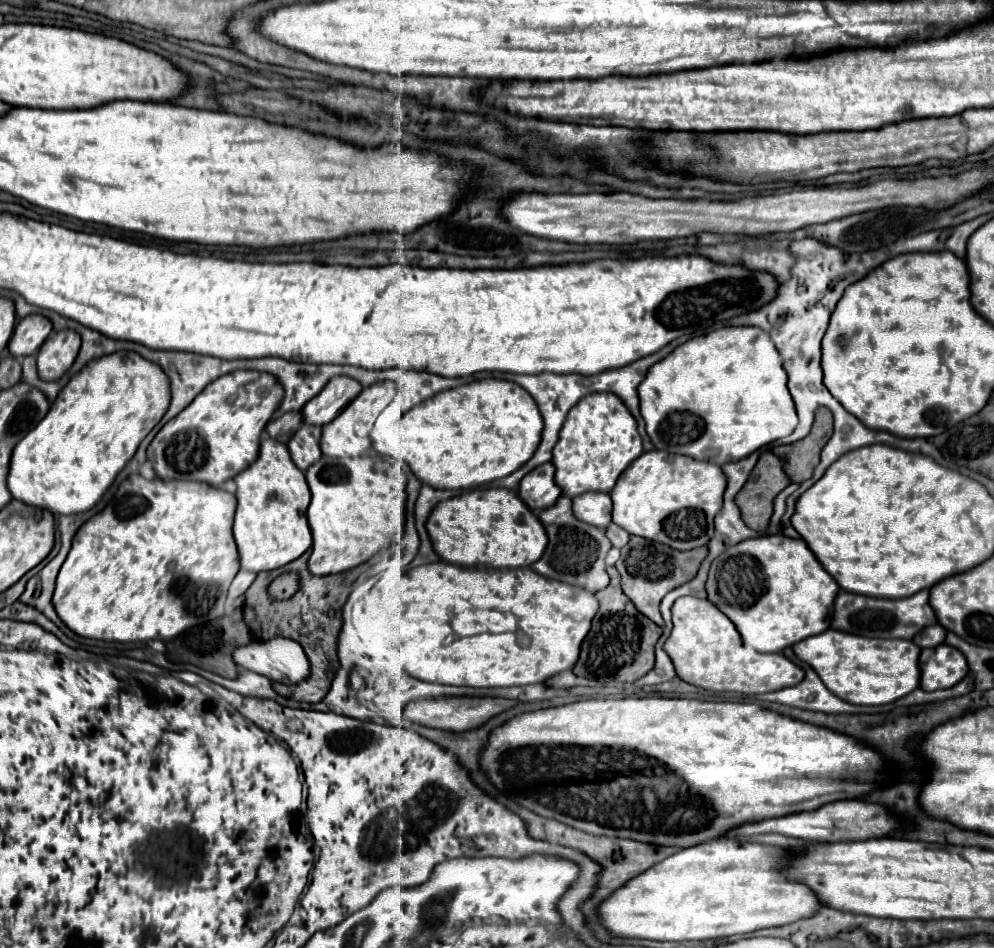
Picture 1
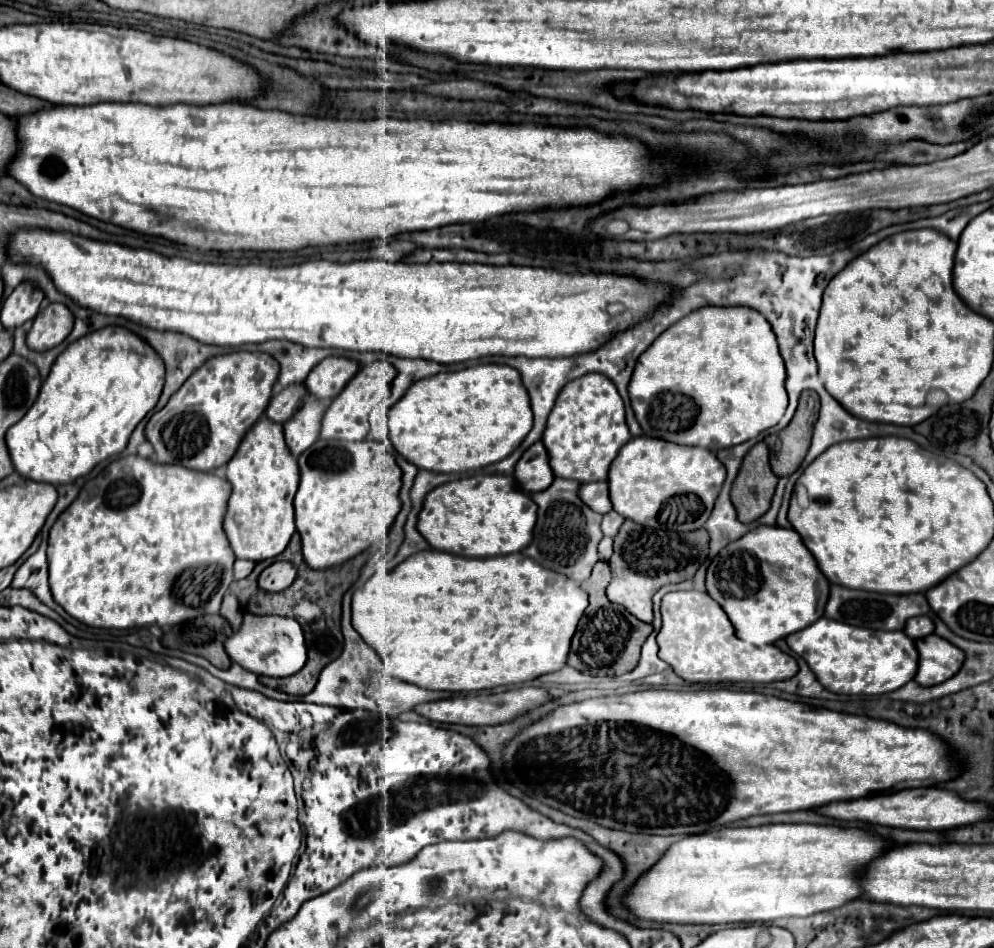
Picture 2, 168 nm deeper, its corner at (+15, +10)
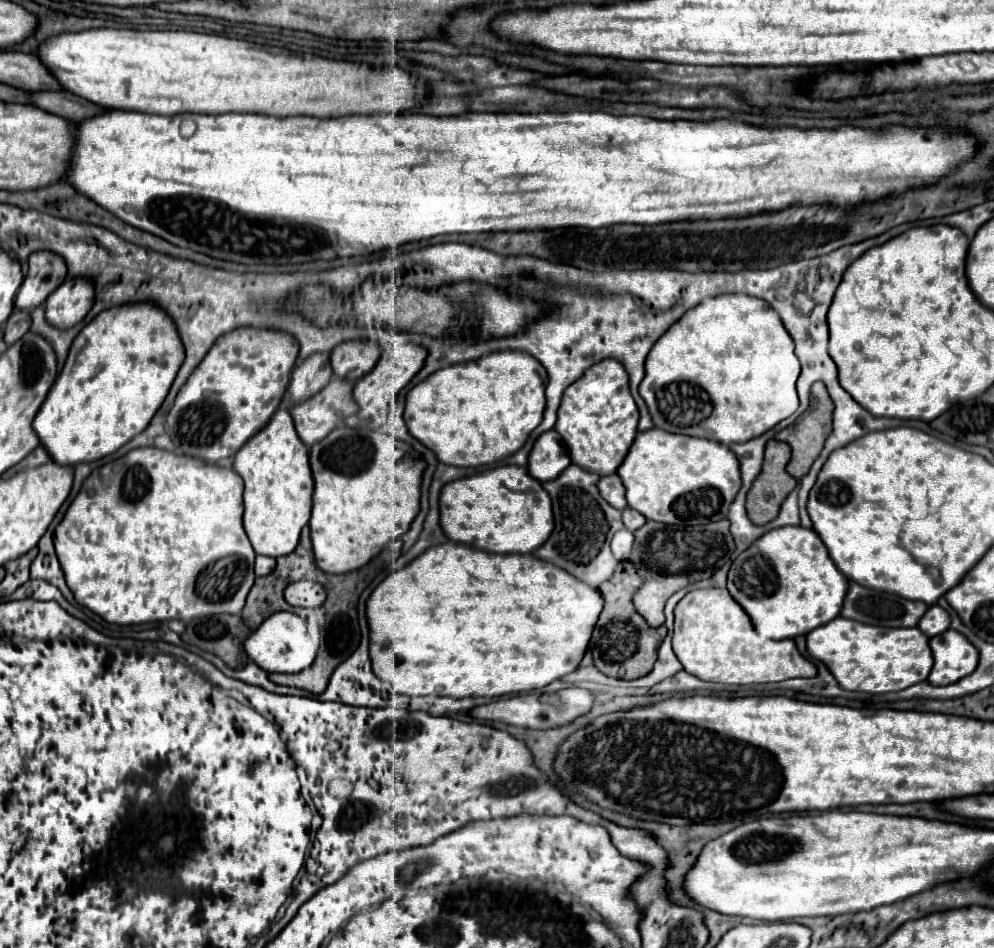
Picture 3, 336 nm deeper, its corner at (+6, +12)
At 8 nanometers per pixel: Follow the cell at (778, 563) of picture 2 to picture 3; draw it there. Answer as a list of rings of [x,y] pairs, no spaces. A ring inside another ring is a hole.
[[[782,526],[766,532],[736,556],[728,572],[726,588],[746,610],[756,632],[772,640],[784,640],[804,636],[836,618],[842,608],[848,580],[838,572],[814,530]]]

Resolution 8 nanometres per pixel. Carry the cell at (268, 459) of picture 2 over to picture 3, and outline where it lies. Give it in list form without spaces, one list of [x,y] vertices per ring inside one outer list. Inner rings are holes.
[[[278,408],[270,422],[252,436],[236,454],[234,470],[244,480],[244,530],[256,554],[256,576],[270,574],[276,558],[290,554],[300,538],[300,530],[310,520],[312,508],[312,472],[308,464],[308,450],[298,440],[290,412]],[[294,482],[294,484],[292,484]]]

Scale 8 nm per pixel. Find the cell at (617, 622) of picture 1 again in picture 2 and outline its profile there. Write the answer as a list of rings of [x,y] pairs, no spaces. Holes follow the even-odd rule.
[[[597,562],[589,580],[581,586],[589,592],[589,608],[585,610],[583,618],[579,620],[579,628],[571,640],[571,652],[567,664],[577,668],[583,674],[591,676],[621,676],[633,670],[641,656],[641,646],[647,636],[653,632],[651,624],[639,622],[631,616],[623,606],[613,604],[607,598],[607,586],[611,582],[611,570],[607,562]]]

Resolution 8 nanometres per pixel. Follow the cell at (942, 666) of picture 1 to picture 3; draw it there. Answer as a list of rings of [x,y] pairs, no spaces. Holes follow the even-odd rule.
[[[946,630],[930,638],[934,668],[928,682],[934,686],[948,686],[974,672],[978,664],[978,650],[956,630]]]

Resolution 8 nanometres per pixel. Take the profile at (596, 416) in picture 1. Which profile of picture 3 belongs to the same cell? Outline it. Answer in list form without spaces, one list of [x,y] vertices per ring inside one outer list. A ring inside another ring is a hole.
[[[602,360],[590,366],[582,378],[564,390],[562,404],[558,408],[558,420],[554,430],[562,436],[568,446],[572,464],[608,476],[618,470],[624,456],[628,454],[638,426],[638,408],[628,388],[626,370],[618,360]]]

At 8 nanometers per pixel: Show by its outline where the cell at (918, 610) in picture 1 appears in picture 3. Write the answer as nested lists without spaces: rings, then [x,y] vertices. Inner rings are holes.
[[[850,582],[840,616],[884,628],[914,628],[928,610],[924,602],[864,588]]]

